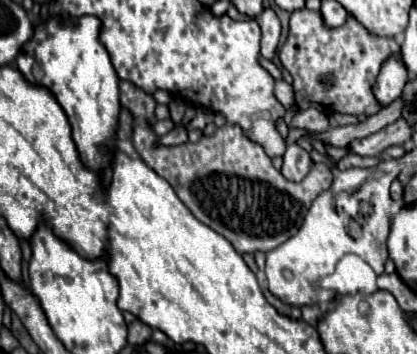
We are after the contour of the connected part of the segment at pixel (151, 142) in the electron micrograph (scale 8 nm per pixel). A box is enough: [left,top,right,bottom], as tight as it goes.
[121,81,333,255]

